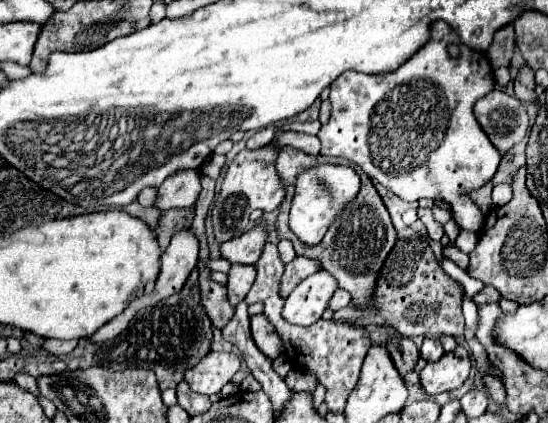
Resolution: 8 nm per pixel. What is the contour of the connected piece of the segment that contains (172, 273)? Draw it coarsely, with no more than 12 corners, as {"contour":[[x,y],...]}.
{"contour":[[187,228],[171,238],[149,296],[135,298],[95,342],[115,338],[141,308],[181,292],[197,264],[199,242]]}

